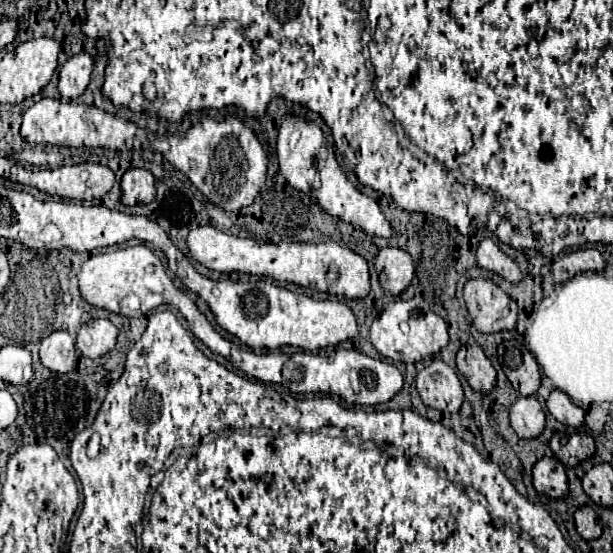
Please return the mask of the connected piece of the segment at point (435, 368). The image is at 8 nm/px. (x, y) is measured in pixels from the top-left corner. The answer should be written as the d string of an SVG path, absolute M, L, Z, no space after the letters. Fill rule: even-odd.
M433 358L417 374L417 392L421 400L441 412L457 412L463 402L463 388L457 372L441 358Z

